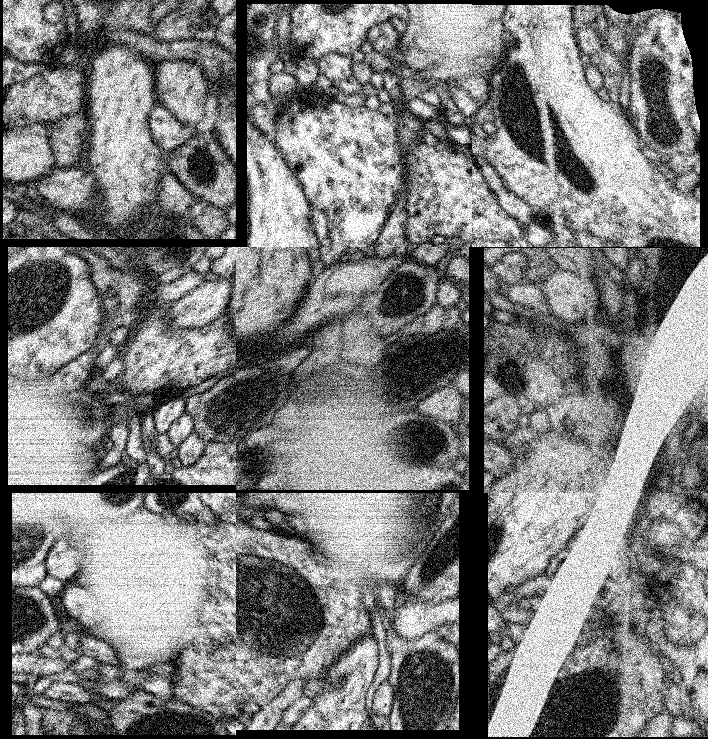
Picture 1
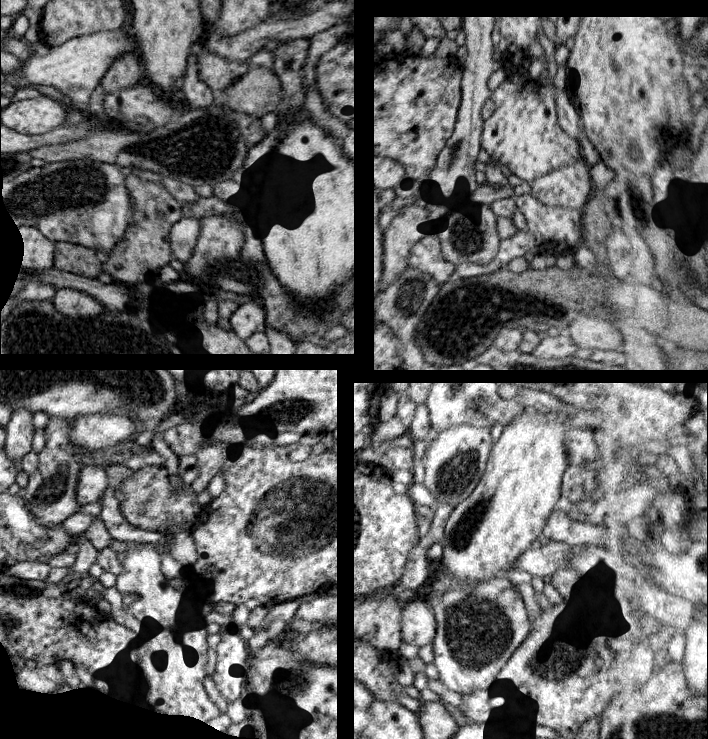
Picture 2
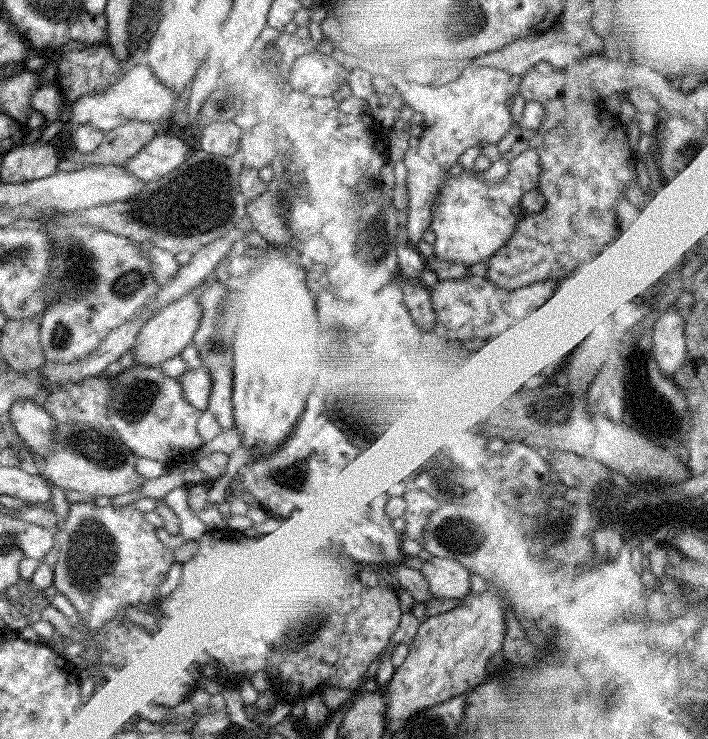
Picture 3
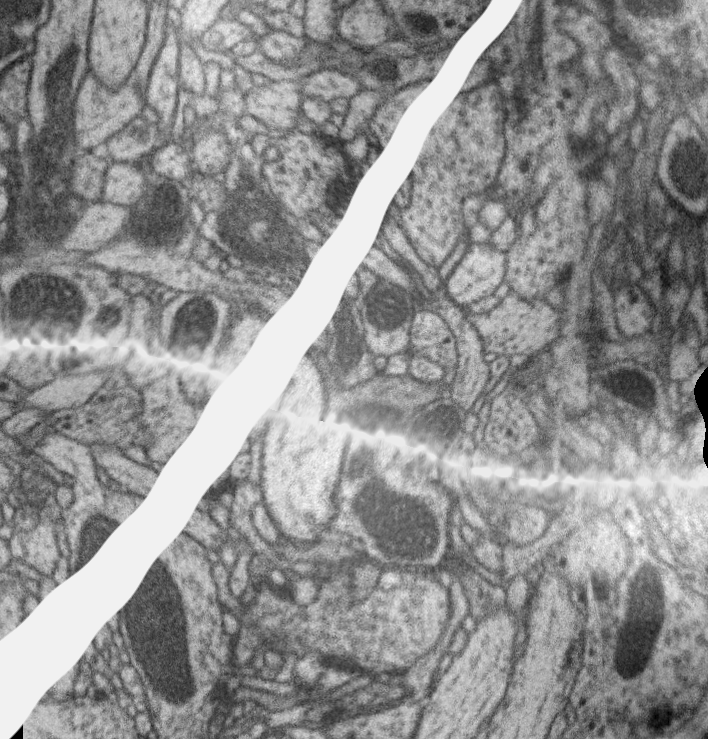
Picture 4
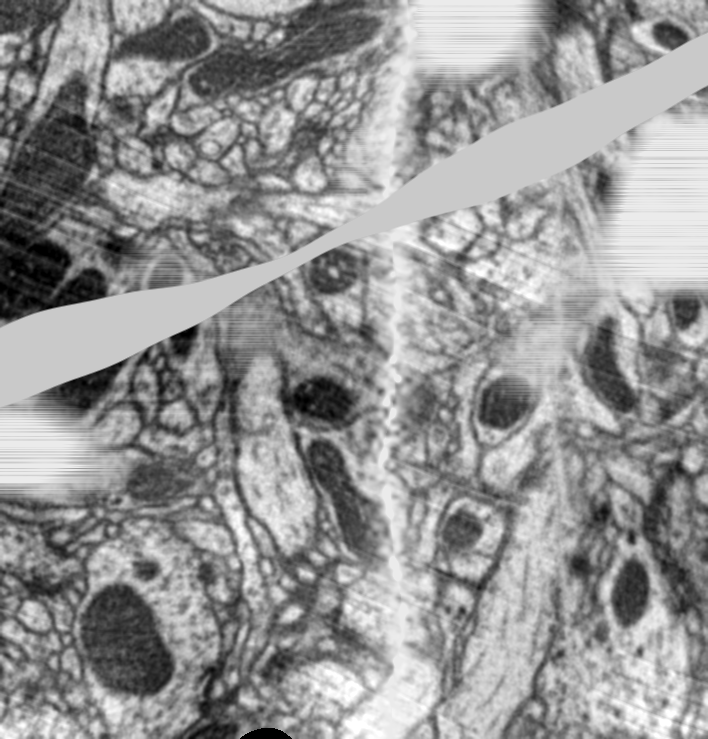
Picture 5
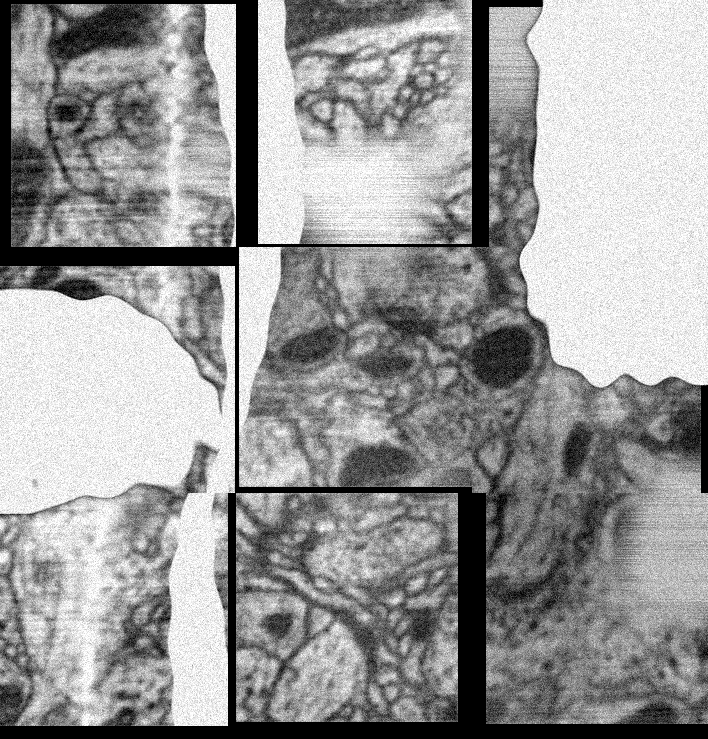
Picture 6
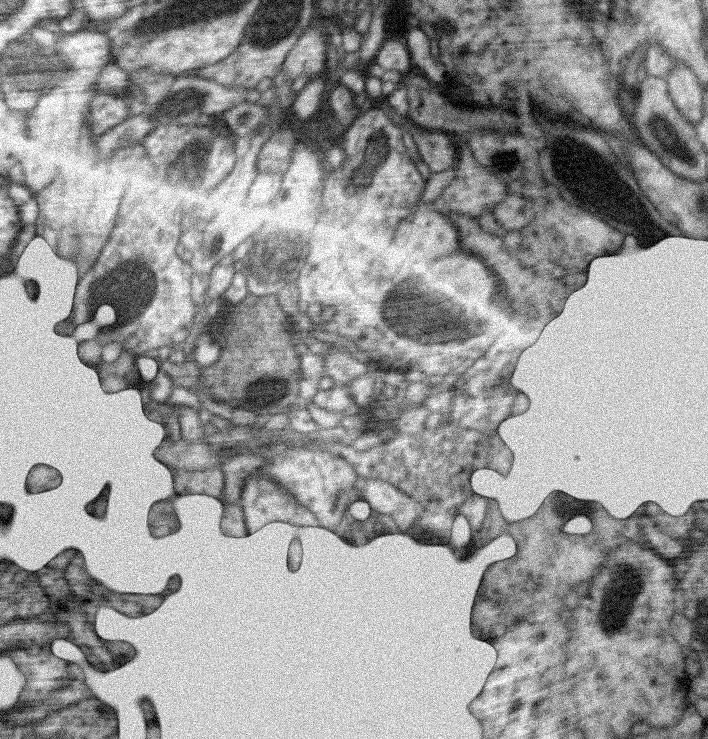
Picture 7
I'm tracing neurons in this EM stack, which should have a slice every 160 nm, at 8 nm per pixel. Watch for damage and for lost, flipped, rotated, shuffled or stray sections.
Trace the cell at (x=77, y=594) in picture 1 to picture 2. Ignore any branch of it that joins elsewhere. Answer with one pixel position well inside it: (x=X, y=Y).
(x=174, y=666)

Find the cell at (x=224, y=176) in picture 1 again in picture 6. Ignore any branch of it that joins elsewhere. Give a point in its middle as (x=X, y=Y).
(x=311, y=74)

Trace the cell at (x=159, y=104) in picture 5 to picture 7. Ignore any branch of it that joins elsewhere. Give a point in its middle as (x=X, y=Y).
(x=132, y=131)

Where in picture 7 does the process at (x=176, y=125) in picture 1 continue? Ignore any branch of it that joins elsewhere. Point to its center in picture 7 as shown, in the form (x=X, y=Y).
(x=220, y=161)

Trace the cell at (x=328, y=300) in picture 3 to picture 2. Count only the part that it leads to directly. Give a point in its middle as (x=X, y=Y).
(x=426, y=254)

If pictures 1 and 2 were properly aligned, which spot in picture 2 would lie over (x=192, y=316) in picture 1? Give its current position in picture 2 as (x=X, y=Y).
(x=233, y=227)

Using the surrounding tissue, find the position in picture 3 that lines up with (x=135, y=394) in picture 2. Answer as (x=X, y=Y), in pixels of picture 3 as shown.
(x=90, y=464)

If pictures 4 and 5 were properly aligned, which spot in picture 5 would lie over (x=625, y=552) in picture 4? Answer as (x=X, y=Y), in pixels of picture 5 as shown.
(x=607, y=553)

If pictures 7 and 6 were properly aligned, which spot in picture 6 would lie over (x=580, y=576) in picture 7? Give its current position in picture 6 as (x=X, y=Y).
(x=595, y=530)

